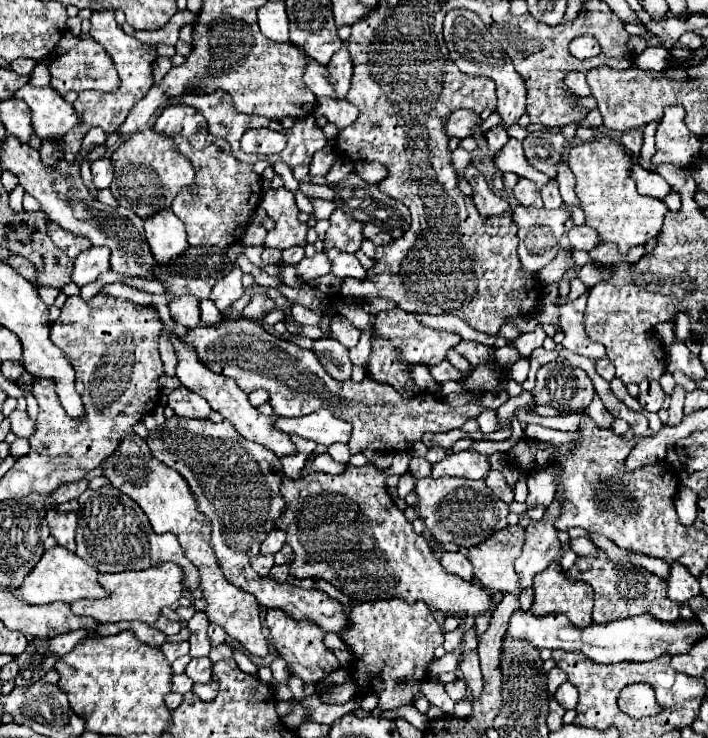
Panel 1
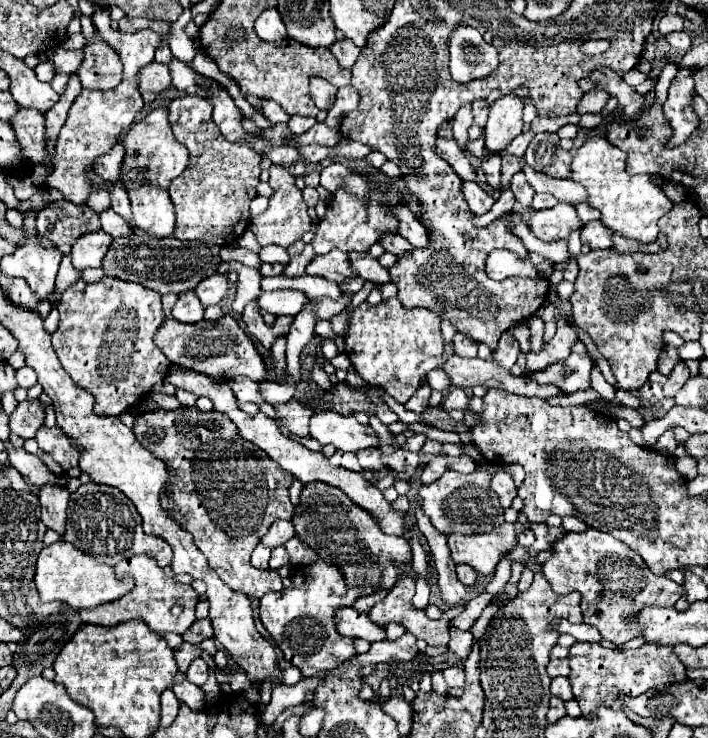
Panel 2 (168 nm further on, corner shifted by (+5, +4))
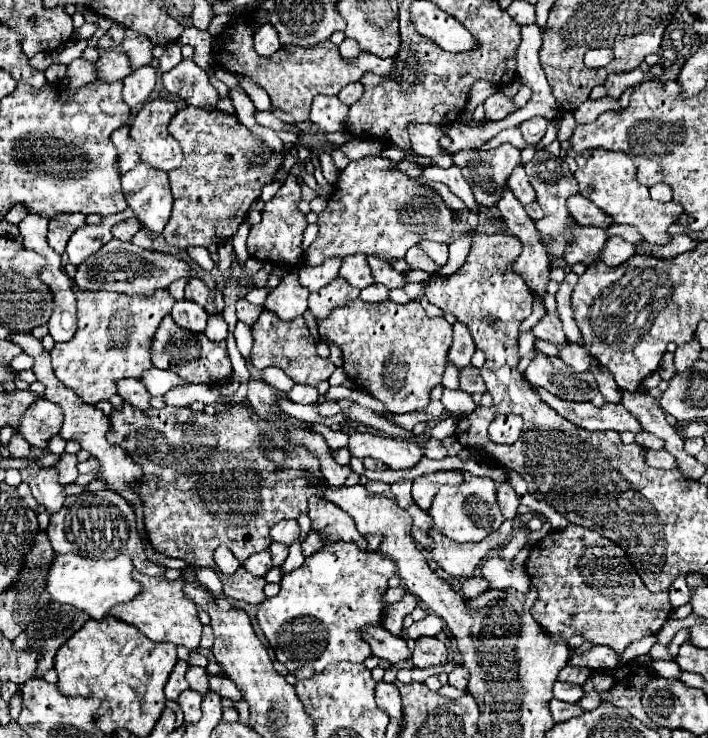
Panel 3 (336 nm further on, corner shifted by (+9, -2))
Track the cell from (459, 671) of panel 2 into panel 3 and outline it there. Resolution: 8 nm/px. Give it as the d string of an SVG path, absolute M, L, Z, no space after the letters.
M462 664L454 666L454 670L448 674L448 678L450 678L450 686L454 686L454 688L458 688L458 690L466 690L468 670L466 670Z

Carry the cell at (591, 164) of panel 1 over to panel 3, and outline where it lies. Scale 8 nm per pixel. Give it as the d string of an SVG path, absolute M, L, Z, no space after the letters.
M596 148L594 154L588 158L586 168L580 168L574 174L574 178L580 184L580 194L584 198L590 198L590 202L594 202L606 214L610 214L614 222L636 226L648 244L664 246L670 242L668 228L678 220L678 214L684 214L684 210L674 200L672 202L652 200L648 194L648 186L638 184L636 172L638 168L634 166L632 158L626 152Z

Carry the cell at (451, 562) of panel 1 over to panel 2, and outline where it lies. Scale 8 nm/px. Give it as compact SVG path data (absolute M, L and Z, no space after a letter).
M466 564L456 566L456 576L458 576L458 580L460 580L462 584L466 584L466 586L472 586L472 584L476 582L476 572L474 572L470 566L466 566Z

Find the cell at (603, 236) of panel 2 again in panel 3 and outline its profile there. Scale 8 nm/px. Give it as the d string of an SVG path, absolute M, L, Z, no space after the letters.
M612 236L610 242L606 244L608 248L602 254L602 262L608 266L620 266L622 262L626 262L630 256L636 254L636 248L632 244L628 244L622 236Z

